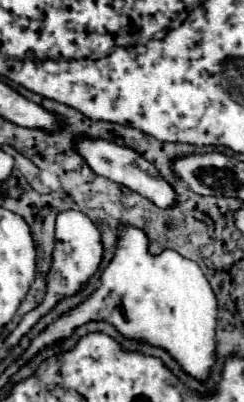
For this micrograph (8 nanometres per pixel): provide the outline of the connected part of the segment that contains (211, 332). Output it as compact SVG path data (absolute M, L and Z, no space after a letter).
M135 226L119 228L115 254L109 266L101 272L97 290L37 334L29 348L21 354L21 366L43 346L51 346L59 338L69 336L77 326L89 320L107 320L125 338L165 348L181 364L181 368L197 380L205 380L215 362L217 306L205 274L199 270L197 262L187 260L173 250L165 250L159 256L149 254L147 236Z

